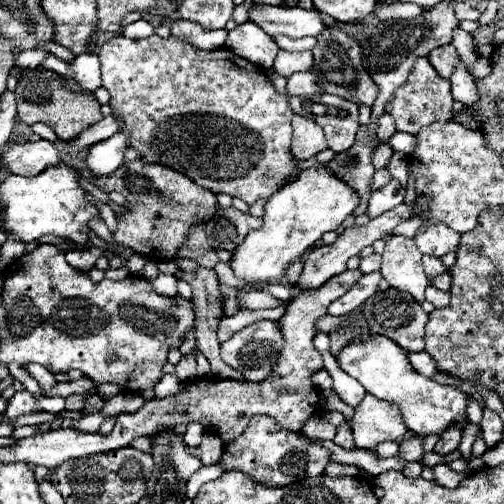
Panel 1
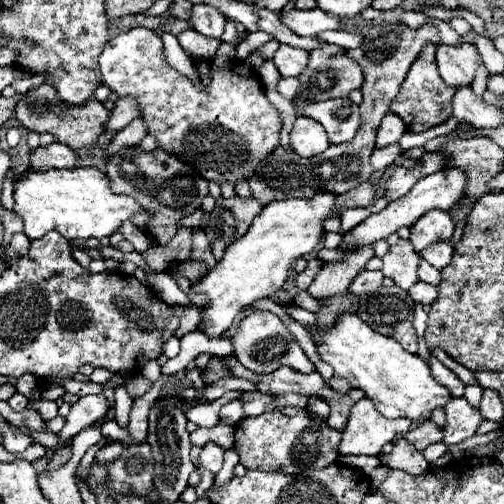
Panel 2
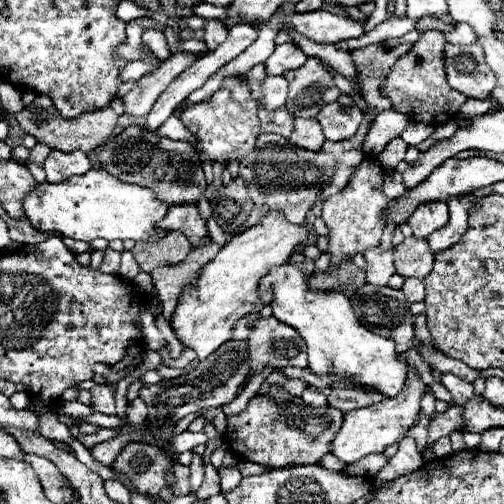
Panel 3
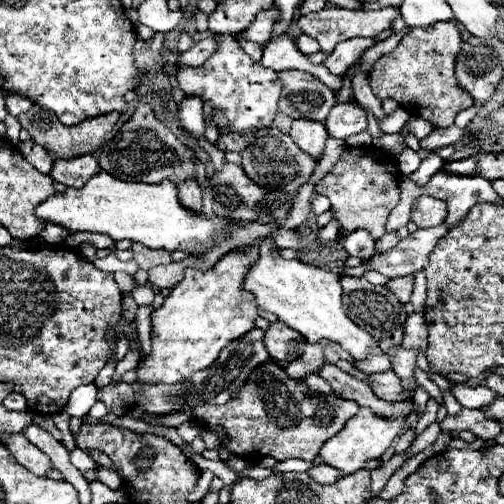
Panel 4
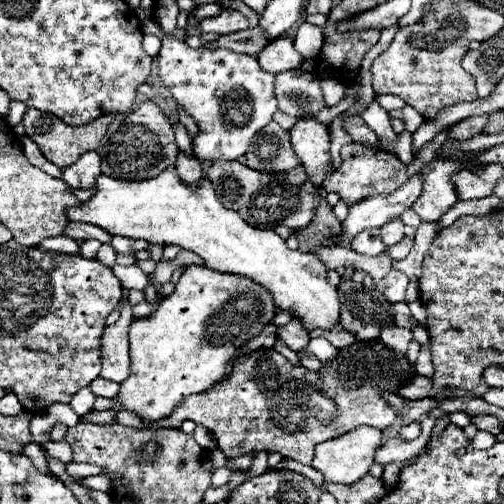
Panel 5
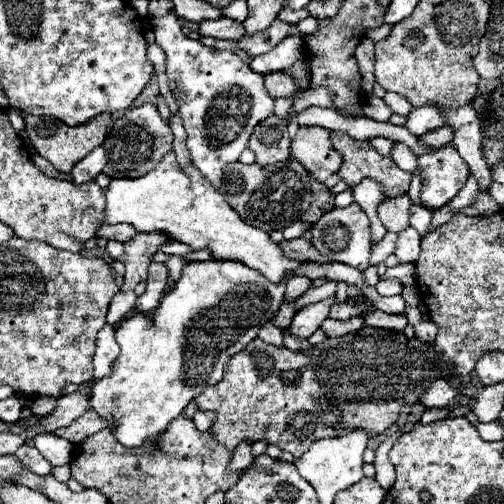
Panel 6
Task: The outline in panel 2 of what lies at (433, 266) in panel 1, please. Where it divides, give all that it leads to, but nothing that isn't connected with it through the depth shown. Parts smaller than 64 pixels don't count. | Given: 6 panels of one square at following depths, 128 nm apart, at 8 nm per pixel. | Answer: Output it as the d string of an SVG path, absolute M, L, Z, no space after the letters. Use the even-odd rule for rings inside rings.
M440 240L424 250L424 260L428 260L434 268L442 270L444 266L450 264L452 254L454 254L454 244L450 240Z

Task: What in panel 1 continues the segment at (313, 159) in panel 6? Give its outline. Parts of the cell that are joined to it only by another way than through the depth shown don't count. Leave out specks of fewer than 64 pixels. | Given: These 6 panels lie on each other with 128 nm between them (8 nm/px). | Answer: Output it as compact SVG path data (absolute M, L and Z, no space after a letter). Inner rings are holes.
M294 116L292 128L294 128L292 152L298 160L312 160L318 152L324 152L328 148L324 132L314 120Z

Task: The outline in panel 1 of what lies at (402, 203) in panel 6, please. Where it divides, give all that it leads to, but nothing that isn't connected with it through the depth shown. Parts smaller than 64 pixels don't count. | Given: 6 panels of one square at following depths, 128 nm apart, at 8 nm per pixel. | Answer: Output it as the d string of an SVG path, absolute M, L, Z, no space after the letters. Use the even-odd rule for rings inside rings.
M379 271L362 274L360 280L344 296L340 296L338 300L334 300L328 306L328 314L332 314L332 316L350 314L352 310L356 310L366 298L370 298L378 290L378 282L381 280L382 275Z

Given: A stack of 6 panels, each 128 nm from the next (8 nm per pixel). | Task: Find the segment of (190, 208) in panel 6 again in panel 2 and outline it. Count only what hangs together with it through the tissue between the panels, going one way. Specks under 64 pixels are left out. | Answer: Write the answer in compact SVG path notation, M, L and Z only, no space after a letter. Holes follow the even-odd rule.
M96 168L24 172L16 182L14 200L14 212L24 218L24 232L30 240L42 238L50 230L58 230L66 240L102 240L120 232L122 222L144 212L132 196L114 194L110 178ZM340 314L334 324L326 328L306 328L318 338L316 350L320 360L334 368L332 378L342 378L352 388L364 390L364 394L374 402L378 412L386 418L406 416L412 422L420 422L422 418L430 418L436 406L444 406L450 400L448 388L440 386L434 380L430 366L424 360L420 360L412 352L406 352L396 340L374 332L358 318L358 314Z

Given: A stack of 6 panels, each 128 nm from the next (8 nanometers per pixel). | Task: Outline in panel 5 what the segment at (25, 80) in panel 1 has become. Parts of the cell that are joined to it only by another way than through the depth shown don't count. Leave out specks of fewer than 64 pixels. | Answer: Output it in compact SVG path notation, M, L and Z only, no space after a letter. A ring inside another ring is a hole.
M26 110L24 114L24 128L26 128L26 134L38 144L38 148L42 150L42 154L52 162L56 164L58 168L66 168L70 164L74 164L84 152L90 152L90 150L96 150L100 140L104 138L106 134L106 128L108 124L114 120L112 114L104 114L100 118L96 118L92 124L86 124L86 126L68 126L64 124L58 116L52 116L52 114L44 114L44 112L36 112L36 110Z

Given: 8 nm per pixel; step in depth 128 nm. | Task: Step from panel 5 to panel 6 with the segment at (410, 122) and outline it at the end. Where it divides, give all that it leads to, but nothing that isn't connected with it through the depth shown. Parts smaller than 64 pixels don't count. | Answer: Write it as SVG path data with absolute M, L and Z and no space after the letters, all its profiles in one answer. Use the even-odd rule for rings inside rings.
M388 92L388 94L384 96L384 102L386 102L396 114L402 114L402 116L408 116L408 112L412 110L410 102L408 102L404 96L394 94L394 92Z

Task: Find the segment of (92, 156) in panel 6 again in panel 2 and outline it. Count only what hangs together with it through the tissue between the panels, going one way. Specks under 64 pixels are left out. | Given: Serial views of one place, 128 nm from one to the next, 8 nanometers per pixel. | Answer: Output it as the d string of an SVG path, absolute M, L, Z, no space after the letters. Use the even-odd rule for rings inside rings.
M50 144L48 148L38 148L30 152L30 164L36 172L48 172L52 168L78 168L78 156L64 144Z

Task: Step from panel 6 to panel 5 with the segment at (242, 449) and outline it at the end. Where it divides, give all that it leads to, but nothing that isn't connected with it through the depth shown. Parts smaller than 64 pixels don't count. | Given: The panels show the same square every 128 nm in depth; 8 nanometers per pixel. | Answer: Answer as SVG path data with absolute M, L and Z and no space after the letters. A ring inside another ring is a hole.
M222 466L222 468L218 468L216 472L214 472L214 478L212 478L212 486L222 486L222 484L226 484L228 480L230 480L230 476L234 474L234 470L232 468L228 468L228 466Z

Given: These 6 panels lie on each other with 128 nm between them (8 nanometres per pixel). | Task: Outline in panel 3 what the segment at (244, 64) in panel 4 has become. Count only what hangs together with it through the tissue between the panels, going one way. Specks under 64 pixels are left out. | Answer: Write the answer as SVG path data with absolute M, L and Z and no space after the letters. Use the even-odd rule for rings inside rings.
M206 20L204 26L204 42L208 46L208 52L214 52L228 36L228 30L222 24L216 24L216 20ZM246 74L226 76L222 80L222 88L226 88L230 92L234 102L248 102L248 100L252 100L252 88L250 88L250 82L248 82ZM266 76L260 82L260 88L262 88L262 98L256 100L260 108L276 110L284 106L288 94L288 82L284 80L284 76Z

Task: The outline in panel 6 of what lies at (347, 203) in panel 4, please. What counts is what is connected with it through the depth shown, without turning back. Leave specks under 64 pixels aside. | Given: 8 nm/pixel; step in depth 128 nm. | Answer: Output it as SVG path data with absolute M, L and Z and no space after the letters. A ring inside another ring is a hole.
M334 130L332 146L344 156L338 174L350 186L356 186L362 178L374 178L384 184L384 192L388 196L400 196L400 192L408 192L412 176L400 170L392 158L380 156L380 152L368 142L358 142L346 132Z

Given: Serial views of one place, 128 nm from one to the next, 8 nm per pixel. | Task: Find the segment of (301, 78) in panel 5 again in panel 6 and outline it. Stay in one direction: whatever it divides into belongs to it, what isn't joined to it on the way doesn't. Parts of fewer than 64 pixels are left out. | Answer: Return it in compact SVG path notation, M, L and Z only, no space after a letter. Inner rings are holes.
M270 72L264 76L264 86L268 90L268 94L272 98L276 96L286 96L286 98L292 98L296 86L294 86L294 80L284 74L284 72Z

